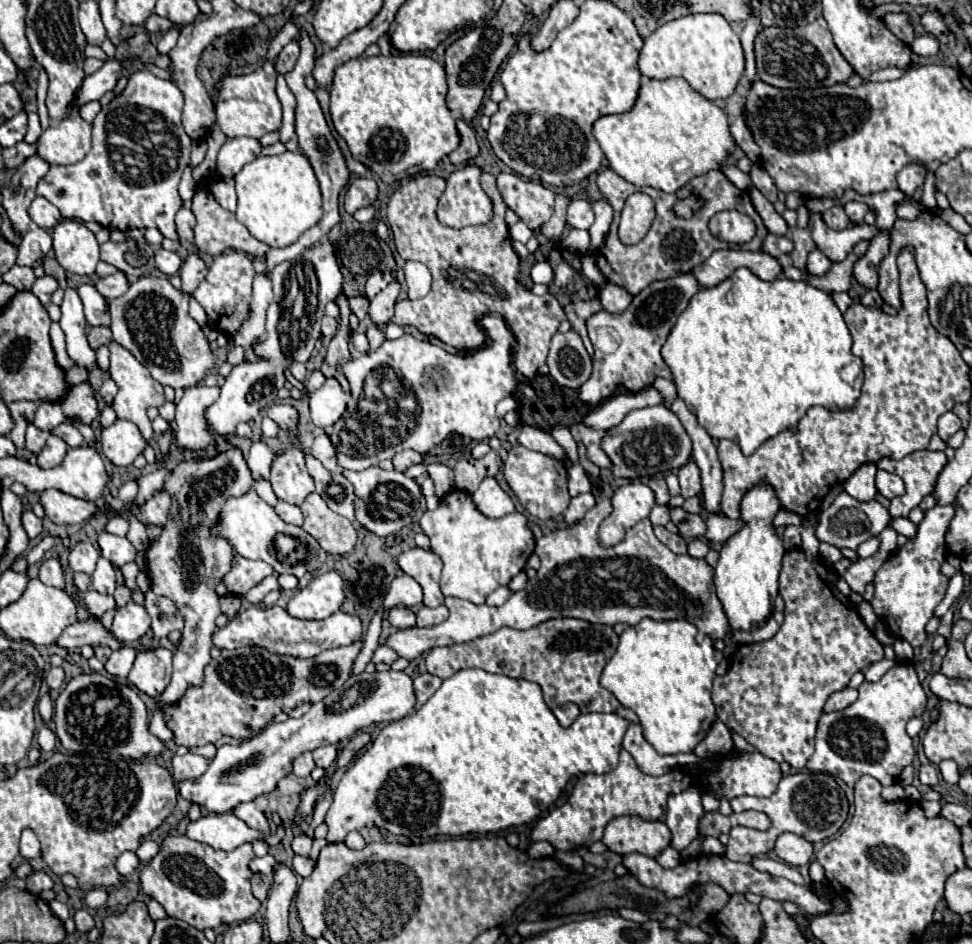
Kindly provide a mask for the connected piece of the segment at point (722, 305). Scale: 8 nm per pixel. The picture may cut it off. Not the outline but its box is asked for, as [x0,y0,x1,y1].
[661,267,863,455]

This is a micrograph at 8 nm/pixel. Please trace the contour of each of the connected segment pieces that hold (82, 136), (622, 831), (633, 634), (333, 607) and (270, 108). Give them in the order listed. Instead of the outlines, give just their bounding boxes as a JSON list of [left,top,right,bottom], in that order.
[[39,113,91,165],[601,815,671,857],[601,617,723,755],[287,571,345,619],[217,61,283,139]]

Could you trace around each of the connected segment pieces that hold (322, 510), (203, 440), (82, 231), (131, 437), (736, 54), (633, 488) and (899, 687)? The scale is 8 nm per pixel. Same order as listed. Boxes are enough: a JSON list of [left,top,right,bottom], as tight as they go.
[[301,493,357,555],[175,385,219,451],[53,221,99,275],[101,419,149,467],[639,15,745,99],[599,483,655,547],[807,663,927,787]]

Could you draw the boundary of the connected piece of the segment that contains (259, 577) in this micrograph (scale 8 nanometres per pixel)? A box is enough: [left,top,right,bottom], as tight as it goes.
[223,555,273,595]

